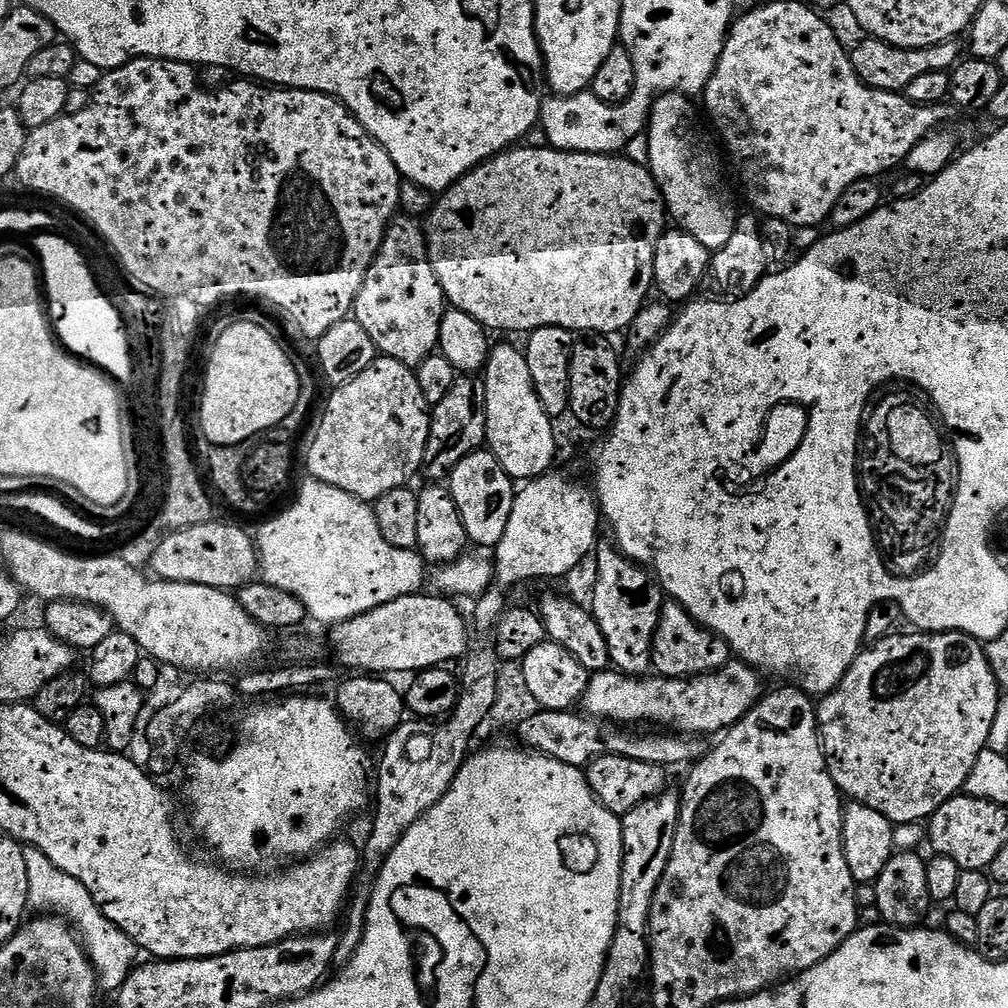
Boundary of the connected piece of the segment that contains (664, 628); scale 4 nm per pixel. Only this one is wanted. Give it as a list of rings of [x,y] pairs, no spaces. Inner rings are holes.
[[[667,603],[660,604],[659,620],[652,635],[650,664],[656,676],[698,676],[702,672],[715,672],[728,663],[730,649],[715,632],[709,632],[680,604]]]

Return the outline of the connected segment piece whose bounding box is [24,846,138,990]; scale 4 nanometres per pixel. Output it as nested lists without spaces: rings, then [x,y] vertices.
[[[31,846],[25,847],[24,862],[28,879],[27,903],[31,907],[33,904],[36,908],[44,908],[40,910],[51,910],[63,917],[78,933],[78,939],[84,945],[84,952],[96,972],[99,987],[109,990],[120,988],[138,962],[135,942],[122,929],[114,926],[114,922],[110,922],[106,914],[102,914],[98,902],[94,902],[90,890],[86,890],[86,886],[78,882],[78,878],[70,878],[70,874],[58,870],[58,866],[54,866],[54,862],[50,862],[50,858],[42,854],[42,850]]]

